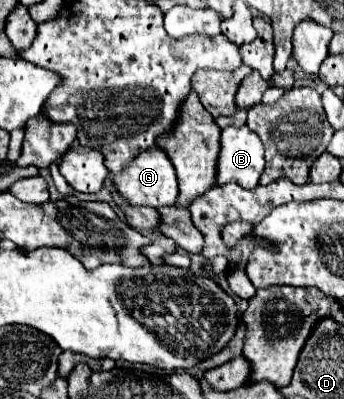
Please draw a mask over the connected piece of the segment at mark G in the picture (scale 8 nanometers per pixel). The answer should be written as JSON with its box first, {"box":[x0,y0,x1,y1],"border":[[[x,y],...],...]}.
{"box":[110,146,178,208],"border":[[[154,146],[148,152],[138,154],[124,172],[110,176],[112,184],[116,186],[118,194],[128,200],[128,204],[134,206],[150,206],[150,208],[162,208],[166,204],[176,204],[178,198],[178,182],[176,182],[176,172],[174,166],[170,164],[168,156],[162,152],[162,148]]]}

